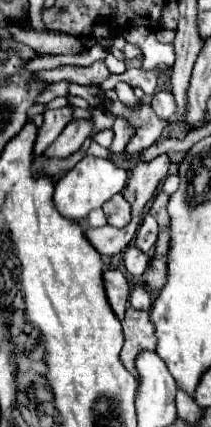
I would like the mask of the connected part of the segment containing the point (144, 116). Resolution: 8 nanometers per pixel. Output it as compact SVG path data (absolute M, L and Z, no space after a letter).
M113 89L105 91L105 107L115 117L121 117L135 127L135 135L125 145L123 155L139 155L143 149L151 147L159 139L161 129L165 127L165 121L159 119L151 107L147 107L145 103L141 103L137 107L127 107L119 101L119 97Z

